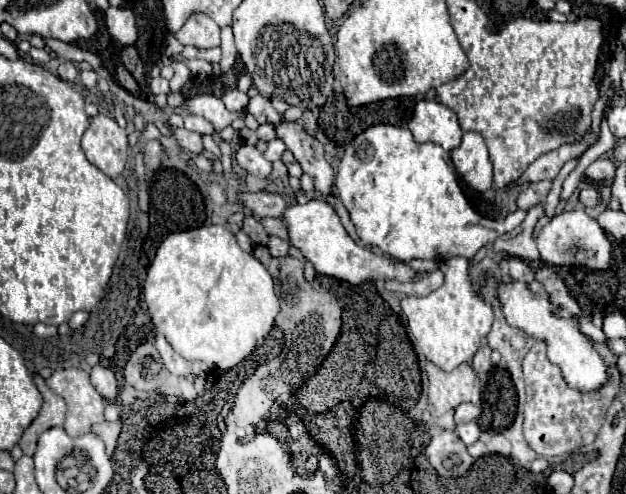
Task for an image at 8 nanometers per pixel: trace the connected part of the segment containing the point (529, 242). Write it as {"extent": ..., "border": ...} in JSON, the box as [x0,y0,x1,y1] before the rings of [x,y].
{"extent":[494,204,542,260],"border":[[[542,204],[528,210],[526,220],[518,228],[498,236],[494,240],[494,252],[506,252],[506,254],[518,256],[522,260],[540,260],[540,252],[532,238],[532,230],[540,216],[542,216]]]}

